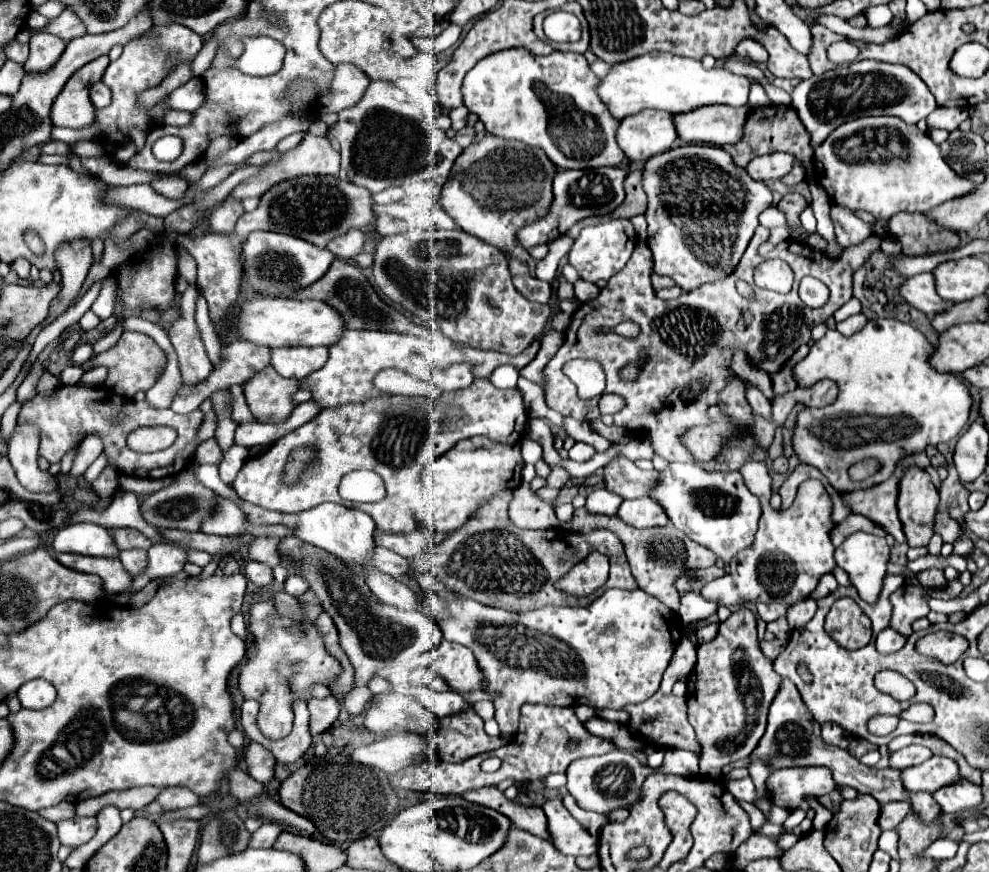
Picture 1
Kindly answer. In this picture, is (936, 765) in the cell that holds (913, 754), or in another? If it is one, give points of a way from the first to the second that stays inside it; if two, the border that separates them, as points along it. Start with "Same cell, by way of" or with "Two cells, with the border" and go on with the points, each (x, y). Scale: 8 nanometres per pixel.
Two cells, with the border (900, 770), (912, 765), (919, 765), (933, 755)

